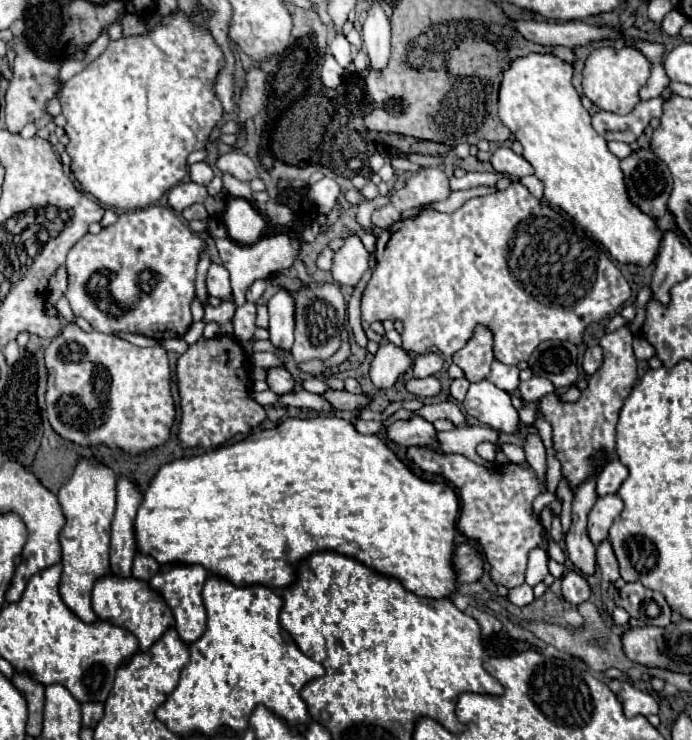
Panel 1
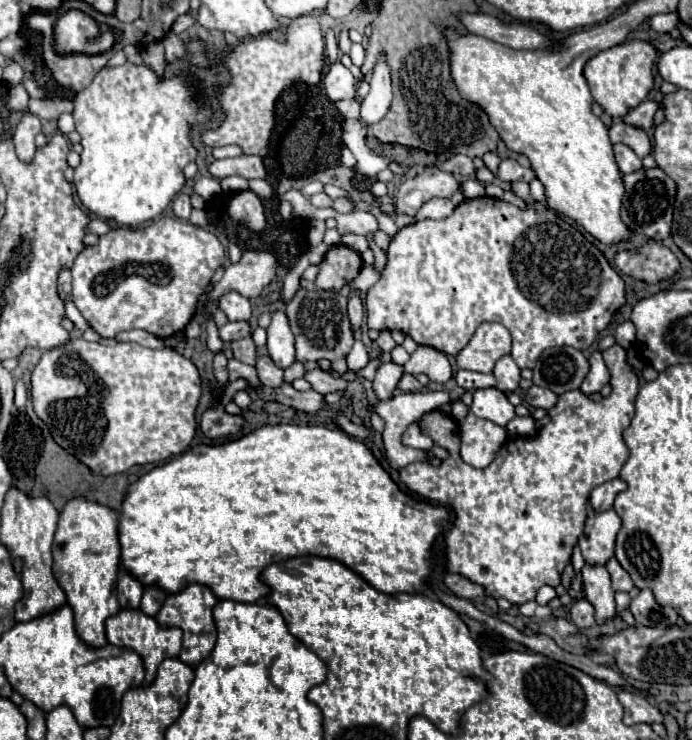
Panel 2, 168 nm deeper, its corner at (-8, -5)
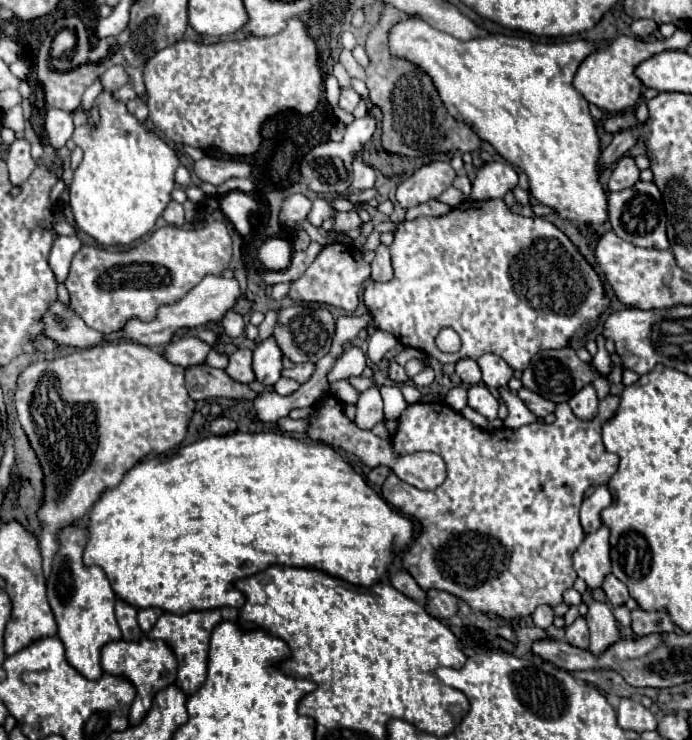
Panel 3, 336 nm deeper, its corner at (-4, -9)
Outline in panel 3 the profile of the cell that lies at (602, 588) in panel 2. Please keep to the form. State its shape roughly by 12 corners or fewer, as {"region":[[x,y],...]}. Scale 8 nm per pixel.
{"region":[[603,602],[589,604],[589,652],[603,654],[621,640],[613,612]]}

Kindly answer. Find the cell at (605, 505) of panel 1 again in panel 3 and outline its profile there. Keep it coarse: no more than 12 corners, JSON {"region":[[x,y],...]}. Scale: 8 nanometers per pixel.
{"region":[[607,526],[585,536],[573,568],[591,590],[611,572]]}

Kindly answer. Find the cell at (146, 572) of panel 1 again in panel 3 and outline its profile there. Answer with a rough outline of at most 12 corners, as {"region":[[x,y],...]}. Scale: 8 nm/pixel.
{"region":[[159,608],[139,610],[139,626],[149,632],[159,620],[163,610]]}

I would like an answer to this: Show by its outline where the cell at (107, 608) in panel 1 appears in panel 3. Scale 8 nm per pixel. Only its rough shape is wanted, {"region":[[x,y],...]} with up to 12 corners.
{"region":[[163,640],[109,642],[101,668],[135,686],[129,724],[139,724],[161,688],[177,680]]}

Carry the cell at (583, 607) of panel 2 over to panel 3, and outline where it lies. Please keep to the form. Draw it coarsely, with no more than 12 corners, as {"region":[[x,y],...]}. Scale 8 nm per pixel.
{"region":[[585,618],[565,628],[571,646],[589,650],[589,630]]}

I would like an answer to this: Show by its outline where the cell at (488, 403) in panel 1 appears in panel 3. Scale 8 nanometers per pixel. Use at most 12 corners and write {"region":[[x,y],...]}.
{"region":[[483,384],[469,388],[469,406],[489,420],[489,428],[503,422],[497,398]]}

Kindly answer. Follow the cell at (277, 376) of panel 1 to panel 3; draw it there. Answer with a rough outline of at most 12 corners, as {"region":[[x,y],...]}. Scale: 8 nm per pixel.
{"region":[[239,348],[229,356],[225,372],[237,382],[253,382],[251,350]]}

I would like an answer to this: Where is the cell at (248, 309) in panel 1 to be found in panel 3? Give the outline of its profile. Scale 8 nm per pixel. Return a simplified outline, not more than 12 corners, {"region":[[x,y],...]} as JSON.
{"region":[[195,336],[179,338],[161,356],[175,366],[203,364],[211,350]]}

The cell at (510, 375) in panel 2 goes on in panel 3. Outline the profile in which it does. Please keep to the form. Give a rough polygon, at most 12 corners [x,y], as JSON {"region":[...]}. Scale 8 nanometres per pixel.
{"region":[[485,354],[477,360],[489,388],[505,388],[513,370],[501,356]]}

